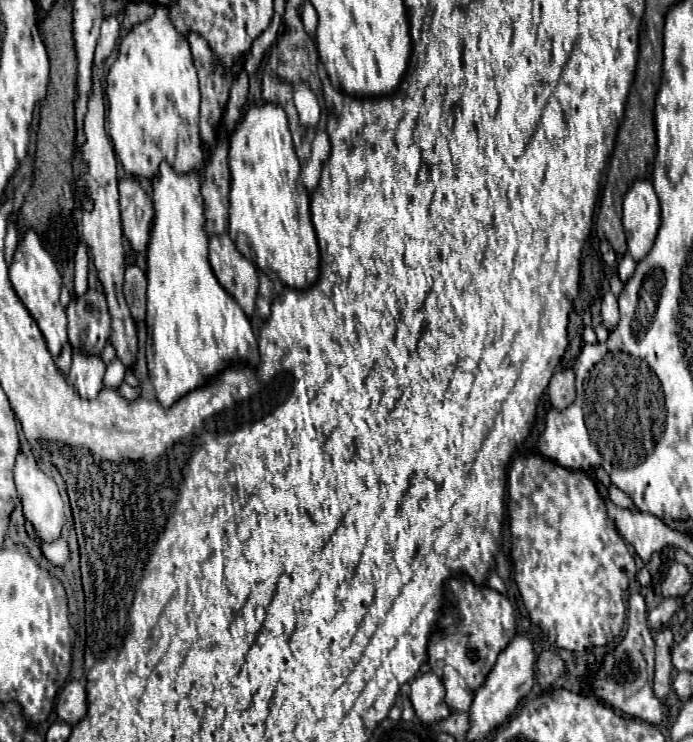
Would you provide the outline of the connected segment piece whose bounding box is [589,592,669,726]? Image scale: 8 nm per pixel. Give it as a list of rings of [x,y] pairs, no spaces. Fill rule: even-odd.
[[[633,592],[628,600],[627,634],[621,640],[621,644],[603,658],[603,664],[595,678],[591,678],[591,696],[597,696],[601,700],[607,700],[611,708],[621,710],[625,714],[631,714],[635,718],[641,718],[649,724],[665,724],[669,718],[669,706],[659,700],[653,692],[653,670],[655,670],[655,644],[651,638],[651,632],[645,624],[647,608],[644,597],[639,592]]]

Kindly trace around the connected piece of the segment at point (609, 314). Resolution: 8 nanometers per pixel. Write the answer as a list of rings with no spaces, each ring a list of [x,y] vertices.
[[[611,291],[602,296],[600,314],[603,326],[607,330],[613,330],[617,326],[617,320],[619,320],[618,301]]]

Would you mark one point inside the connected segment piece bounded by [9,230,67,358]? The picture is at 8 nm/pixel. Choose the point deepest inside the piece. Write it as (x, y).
(34, 276)

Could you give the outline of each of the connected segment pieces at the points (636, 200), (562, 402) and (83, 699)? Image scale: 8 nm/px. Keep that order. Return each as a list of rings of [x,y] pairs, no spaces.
[[[637,180],[623,200],[623,228],[635,262],[651,250],[661,224],[659,200],[649,180]]]
[[[559,370],[549,382],[549,398],[553,408],[565,410],[575,398],[575,374],[573,370]]]
[[[69,680],[57,696],[57,714],[67,724],[75,726],[87,714],[87,692],[79,680]]]

